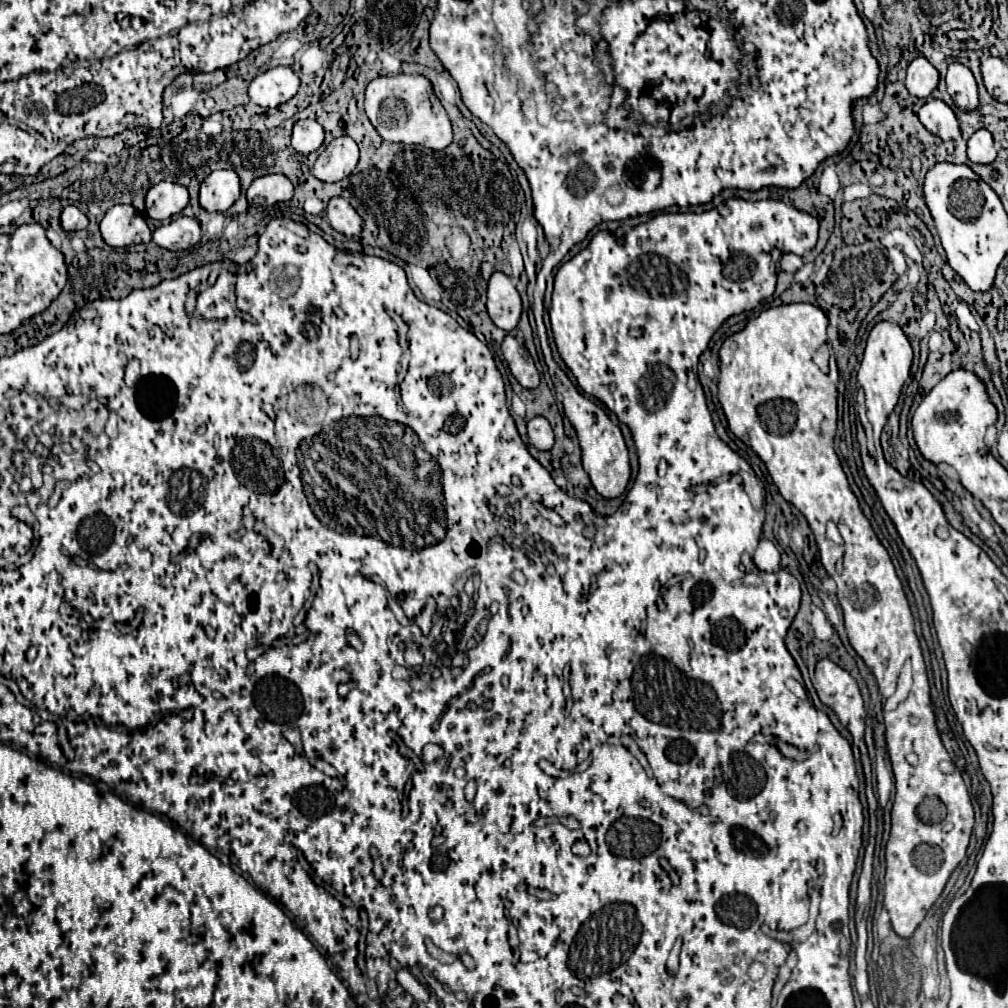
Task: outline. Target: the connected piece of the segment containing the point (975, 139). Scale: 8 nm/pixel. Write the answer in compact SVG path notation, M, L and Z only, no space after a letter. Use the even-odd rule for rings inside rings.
M977 130L967 142L967 156L975 164L991 164L997 156L993 148L993 138L987 130Z

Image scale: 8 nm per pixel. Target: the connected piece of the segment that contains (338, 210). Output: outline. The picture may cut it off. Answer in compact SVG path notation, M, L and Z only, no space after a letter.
M331 198L329 200L327 218L329 218L329 224L345 236L355 236L363 228L361 216L355 212L355 208L345 198Z

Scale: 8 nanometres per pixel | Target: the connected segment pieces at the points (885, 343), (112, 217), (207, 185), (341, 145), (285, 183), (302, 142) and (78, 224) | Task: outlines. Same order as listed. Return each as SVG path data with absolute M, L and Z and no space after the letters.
M887 320L875 324L867 338L863 362L857 372L857 384L865 390L867 416L873 422L873 428L883 428L887 422L887 416L889 416L889 408L897 406L901 388L903 388L905 380L909 378L911 362L913 362L913 348L911 348L905 332L901 330L901 326L895 322L887 322Z
M117 204L109 208L99 226L103 240L111 248L127 248L151 242L151 230L147 228L145 218L133 206Z
M215 170L203 182L199 190L199 204L207 212L225 212L239 198L241 186L233 170Z
M339 136L317 156L313 176L321 182L339 182L347 178L359 160L359 148L349 136Z
M269 174L253 180L247 190L247 202L251 206L273 206L293 198L293 184L281 174Z
M297 120L291 134L291 146L303 154L309 156L323 144L323 128L315 120Z
M65 206L61 212L61 226L65 232L77 232L87 226L87 216L77 206Z

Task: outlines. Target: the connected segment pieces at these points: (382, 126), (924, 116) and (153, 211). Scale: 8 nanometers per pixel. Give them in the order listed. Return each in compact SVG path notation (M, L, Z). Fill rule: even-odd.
M419 74L375 78L365 90L365 112L373 128L387 142L421 144L431 150L445 150L451 144L453 132L449 116L437 100L431 82Z
M929 98L925 106L919 110L919 120L921 124L941 140L957 140L961 136L961 126L953 110L943 102Z
M159 182L149 188L145 196L145 212L153 220L167 220L177 216L189 204L189 192L185 186Z

